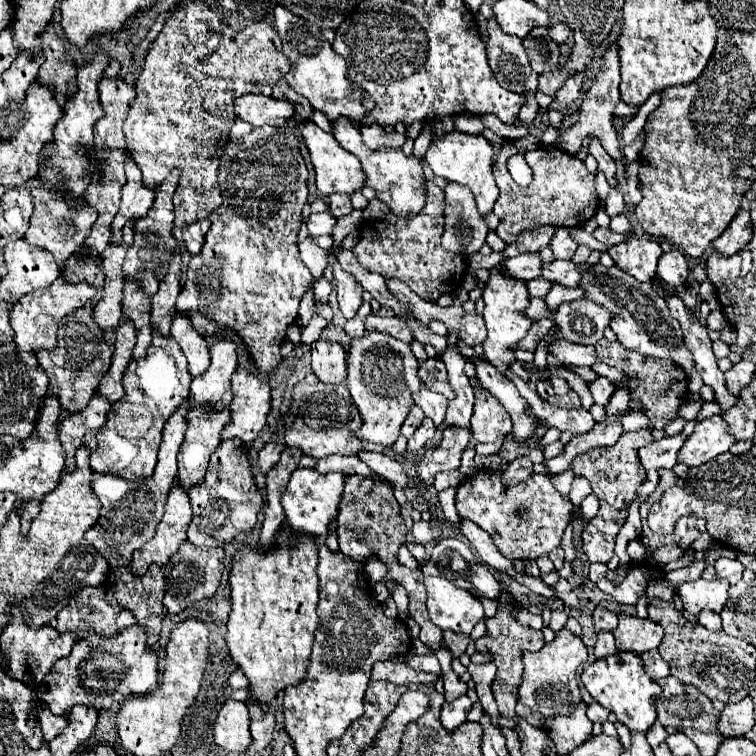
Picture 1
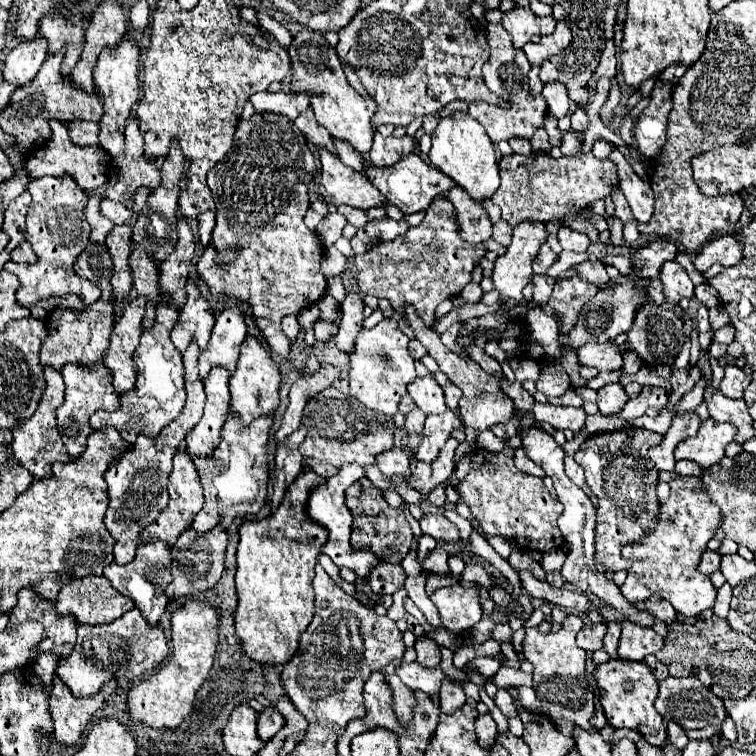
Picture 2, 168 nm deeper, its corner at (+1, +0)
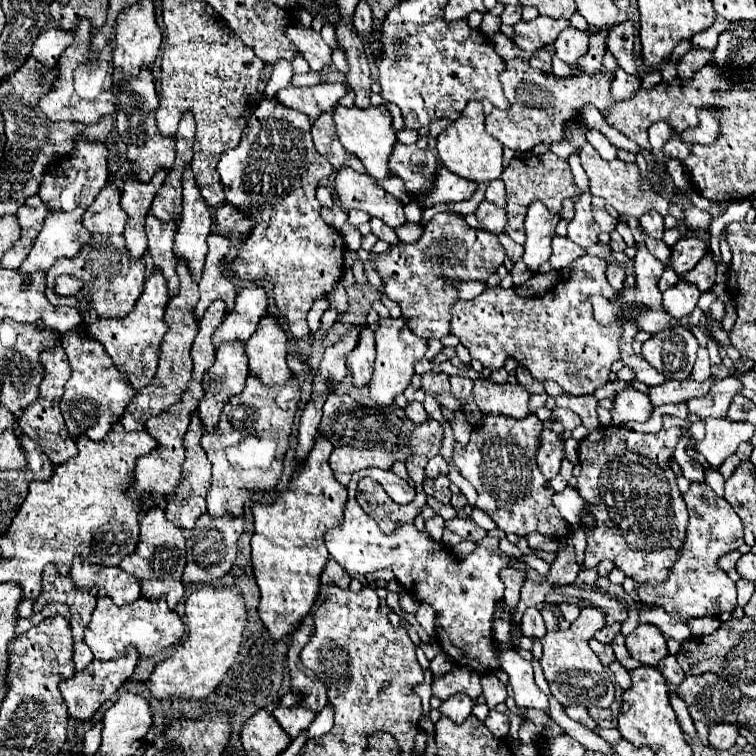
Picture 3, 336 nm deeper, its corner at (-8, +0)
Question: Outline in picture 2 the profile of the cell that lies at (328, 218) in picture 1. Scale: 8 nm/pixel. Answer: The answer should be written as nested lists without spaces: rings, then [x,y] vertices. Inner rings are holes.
[[[327,213],[323,217],[323,221],[317,225],[315,233],[317,233],[319,241],[323,241],[325,247],[331,247],[341,237],[341,229],[345,225],[347,225],[347,219],[341,213]]]

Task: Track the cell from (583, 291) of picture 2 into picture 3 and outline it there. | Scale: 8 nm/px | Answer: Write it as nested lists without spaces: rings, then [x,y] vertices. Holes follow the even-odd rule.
[[[582,255],[572,263],[570,277],[566,281],[558,281],[542,297],[540,295],[522,297],[516,293],[514,287],[510,287],[510,289],[504,289],[500,285],[486,287],[482,295],[474,297],[470,301],[458,299],[456,305],[452,305],[450,333],[454,337],[458,337],[458,341],[468,349],[472,359],[480,361],[482,367],[486,367],[490,371],[504,367],[506,359],[516,359],[522,367],[526,367],[532,373],[534,379],[538,379],[538,381],[552,379],[564,389],[564,393],[570,393],[570,395],[594,393],[594,389],[608,383],[610,367],[614,361],[620,359],[622,327],[598,325],[598,321],[592,315],[592,305],[590,305],[592,295],[602,295],[610,301],[616,301],[620,297],[620,291],[612,289],[606,279],[606,267],[608,267],[606,259]]]

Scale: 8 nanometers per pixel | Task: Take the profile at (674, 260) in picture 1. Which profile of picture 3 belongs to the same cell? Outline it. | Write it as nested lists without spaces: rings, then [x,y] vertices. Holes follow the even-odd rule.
[[[680,281],[672,289],[664,291],[662,305],[664,305],[664,311],[668,315],[680,319],[680,317],[686,317],[694,311],[698,299],[700,299],[700,291],[694,285],[688,285],[688,283]]]

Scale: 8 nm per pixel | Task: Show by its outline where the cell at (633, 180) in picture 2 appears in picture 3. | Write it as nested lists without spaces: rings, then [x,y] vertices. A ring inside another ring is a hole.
[[[648,211],[646,215],[640,217],[642,229],[652,237],[652,239],[662,239],[664,233],[664,219],[656,211]]]

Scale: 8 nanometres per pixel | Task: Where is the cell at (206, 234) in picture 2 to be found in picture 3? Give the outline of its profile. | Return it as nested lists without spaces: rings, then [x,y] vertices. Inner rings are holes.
[[[222,205],[216,213],[216,227],[220,233],[248,233],[254,225],[254,217],[244,217],[234,205]]]

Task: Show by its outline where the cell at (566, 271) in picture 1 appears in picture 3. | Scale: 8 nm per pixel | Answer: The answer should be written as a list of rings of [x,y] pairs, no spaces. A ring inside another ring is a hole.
[[[610,263],[606,269],[606,277],[610,281],[610,285],[614,289],[622,289],[624,287],[624,279],[626,279],[626,271],[618,265],[618,263]]]

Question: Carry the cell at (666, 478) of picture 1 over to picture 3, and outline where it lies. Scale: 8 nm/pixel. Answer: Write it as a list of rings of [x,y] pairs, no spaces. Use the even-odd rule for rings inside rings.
[[[692,483],[684,501],[688,505],[690,525],[680,557],[670,569],[668,581],[662,585],[636,585],[636,591],[644,605],[660,605],[680,621],[688,621],[692,617],[718,617],[720,613],[734,611],[736,607],[736,583],[718,567],[718,559],[744,545],[744,527],[732,505],[718,497],[706,483]]]

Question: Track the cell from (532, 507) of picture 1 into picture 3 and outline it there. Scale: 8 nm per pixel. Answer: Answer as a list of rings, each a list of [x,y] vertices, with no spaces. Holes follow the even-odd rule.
[[[532,413],[526,419],[500,415],[484,415],[484,421],[472,429],[468,445],[456,445],[450,463],[476,489],[476,507],[488,513],[500,529],[514,535],[538,531],[560,539],[566,537],[570,525],[552,503],[554,489],[536,465],[536,449],[540,447],[542,421]]]

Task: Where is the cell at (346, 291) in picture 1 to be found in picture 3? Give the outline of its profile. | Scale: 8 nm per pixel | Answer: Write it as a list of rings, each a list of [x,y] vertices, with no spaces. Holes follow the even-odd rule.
[[[364,329],[360,335],[360,341],[354,351],[348,353],[348,365],[352,369],[352,385],[354,387],[366,387],[372,379],[374,369],[374,333],[370,329]]]

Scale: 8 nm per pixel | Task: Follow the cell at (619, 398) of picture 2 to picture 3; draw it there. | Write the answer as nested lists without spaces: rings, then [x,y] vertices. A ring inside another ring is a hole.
[[[624,389],[614,397],[612,425],[624,425],[628,421],[648,421],[654,411],[654,405],[646,393],[634,389]]]

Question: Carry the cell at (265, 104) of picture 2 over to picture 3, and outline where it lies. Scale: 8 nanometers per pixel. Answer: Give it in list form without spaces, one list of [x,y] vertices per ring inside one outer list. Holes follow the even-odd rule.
[[[320,83],[314,87],[286,87],[276,93],[276,99],[292,107],[312,121],[316,121],[324,111],[330,111],[340,97],[348,93],[348,83]]]

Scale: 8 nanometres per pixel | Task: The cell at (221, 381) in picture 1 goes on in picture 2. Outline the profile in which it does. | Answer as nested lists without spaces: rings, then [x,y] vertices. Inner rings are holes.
[[[239,307],[225,309],[213,327],[207,351],[199,355],[199,377],[205,379],[207,373],[215,367],[223,367],[229,373],[235,373],[239,347],[247,337],[243,311]]]

